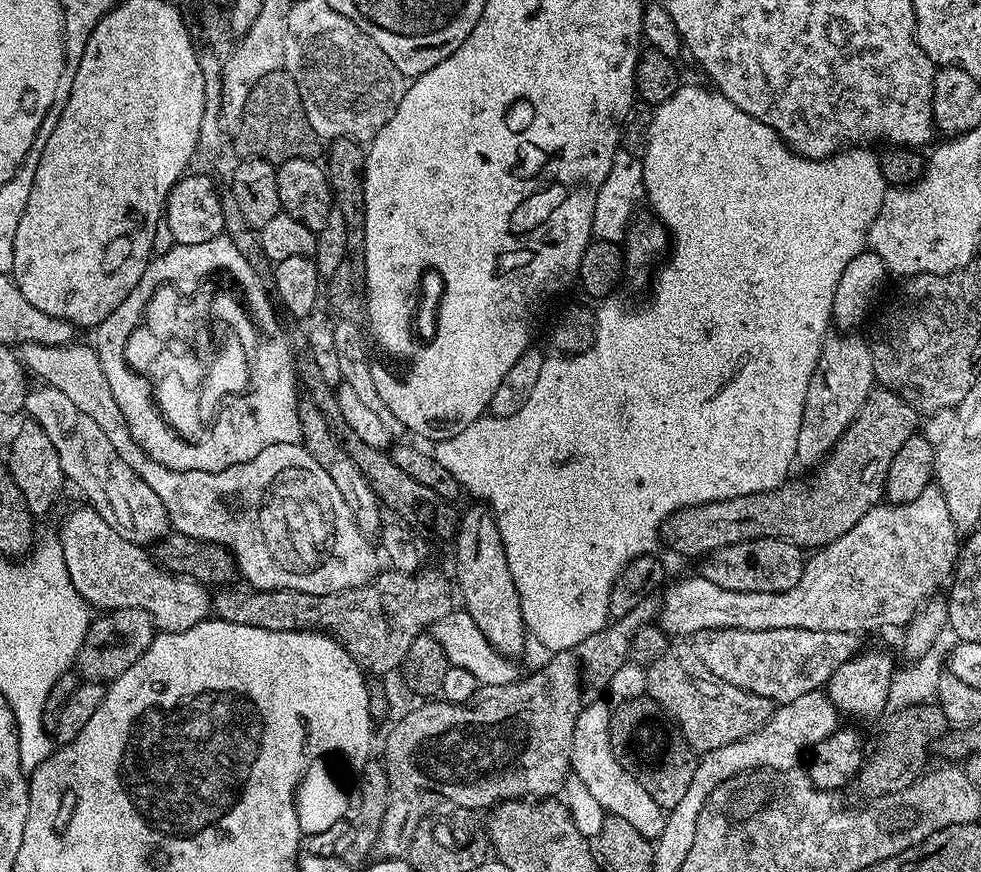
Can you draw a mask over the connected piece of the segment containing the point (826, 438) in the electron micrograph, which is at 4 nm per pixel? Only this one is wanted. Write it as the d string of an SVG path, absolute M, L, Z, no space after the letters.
M835 334L825 339L810 386L806 390L806 406L802 410L802 426L798 426L797 465L809 470L824 463L829 452L854 422L860 407L877 383L874 358L869 341L859 340L856 334Z

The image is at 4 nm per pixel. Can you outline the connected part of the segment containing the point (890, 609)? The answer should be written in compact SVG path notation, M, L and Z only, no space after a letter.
M931 486L918 495L918 498L908 504L894 504L881 502L875 508L871 508L868 513L861 518L858 526L846 530L842 538L824 545L823 548L817 548L811 553L812 557L804 560L804 569L802 578L798 578L798 583L790 586L790 590L785 592L739 592L738 590L726 590L722 586L714 586L703 574L688 576L685 580L680 580L677 584L669 583L663 589L662 597L658 604L658 625L668 636L680 636L676 638L692 638L697 632L704 632L707 628L737 628L738 630L818 630L819 632L855 632L865 634L864 632L876 632L879 628L897 628L903 629L911 620L916 617L917 612L924 607L927 600L933 599L937 595L936 587L940 583L947 581L954 571L956 558L960 554L960 545L962 543L961 533L958 531L955 522L950 518L950 510L946 510L944 495L939 487Z

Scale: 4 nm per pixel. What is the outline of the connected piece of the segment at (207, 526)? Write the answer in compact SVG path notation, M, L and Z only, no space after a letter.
M91 343L21 344L18 355L33 377L41 376L44 379L41 381L47 387L62 390L62 394L66 394L66 398L70 398L70 402L74 402L74 406L82 410L82 414L94 418L94 422L102 426L106 438L110 438L110 446L118 450L118 458L122 458L122 462L126 462L126 466L138 473L142 482L146 482L146 486L150 486L150 490L154 490L154 494L162 498L169 523L179 535L220 544L234 557L237 573L241 577L245 576L253 589L262 592L275 588L298 590L311 596L334 594L368 584L381 571L381 553L374 547L373 541L364 536L362 530L358 530L354 514L350 514L350 506L346 506L346 498L342 498L342 493L338 486L334 486L330 474L326 474L326 470L318 466L318 462L305 450L303 443L266 446L262 454L241 464L226 466L217 472L174 472L154 462L140 449L138 442L133 440L126 418L118 406L118 398L114 398L114 393L110 391L110 382L106 382L106 374L102 374L102 362L98 362L98 354Z

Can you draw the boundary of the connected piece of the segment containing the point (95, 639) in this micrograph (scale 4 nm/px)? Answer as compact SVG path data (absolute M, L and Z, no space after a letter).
M113 608L107 614L97 615L93 619L76 656L75 667L84 680L116 680L123 672L130 670L130 666L134 666L138 658L142 658L142 654L150 646L153 635L154 625L146 610Z

